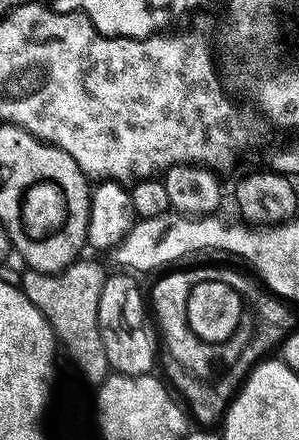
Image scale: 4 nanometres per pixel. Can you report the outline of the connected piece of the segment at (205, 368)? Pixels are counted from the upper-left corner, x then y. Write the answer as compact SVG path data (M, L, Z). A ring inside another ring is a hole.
M173 268L168 272L162 273L157 283L153 286L153 291L148 291L147 306L151 311L151 322L155 327L156 337L159 339L160 349L174 362L177 366L182 366L193 380L209 380L214 377L213 358L217 358L217 354L213 354L211 342L204 342L199 336L195 336L195 332L191 332L191 324L187 320L187 296L191 292L194 279L189 278L188 269L177 270L181 268Z

